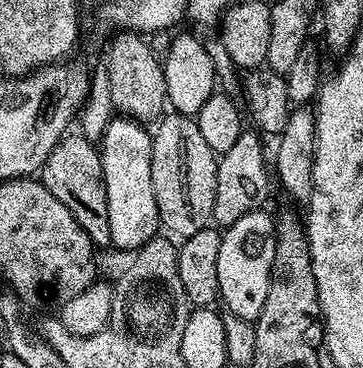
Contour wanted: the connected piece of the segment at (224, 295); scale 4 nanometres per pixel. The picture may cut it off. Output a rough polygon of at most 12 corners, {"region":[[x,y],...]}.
{"region":[[267,210],[237,218],[220,238],[219,300],[254,322],[275,253]]}

